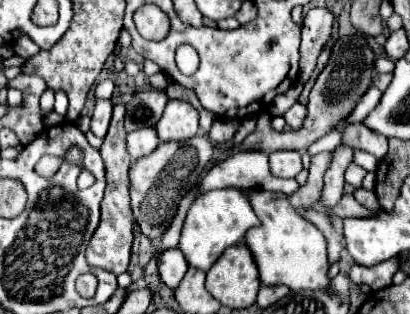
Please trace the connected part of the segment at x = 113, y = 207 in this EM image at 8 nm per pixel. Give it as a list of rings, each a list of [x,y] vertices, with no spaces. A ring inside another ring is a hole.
[[[117,104],[113,106],[113,116],[111,116],[111,124],[109,124],[109,132],[103,140],[101,146],[101,156],[105,162],[105,178],[107,178],[107,186],[105,186],[105,198],[101,200],[101,222],[95,230],[95,234],[91,236],[87,250],[85,250],[85,258],[87,264],[93,268],[103,268],[107,272],[113,272],[115,276],[123,274],[129,266],[129,254],[131,254],[131,240],[133,240],[133,216],[131,216],[131,206],[129,206],[129,192],[127,192],[127,168],[129,168],[129,156],[125,150],[125,128],[123,128],[123,116],[125,116],[125,104]]]

